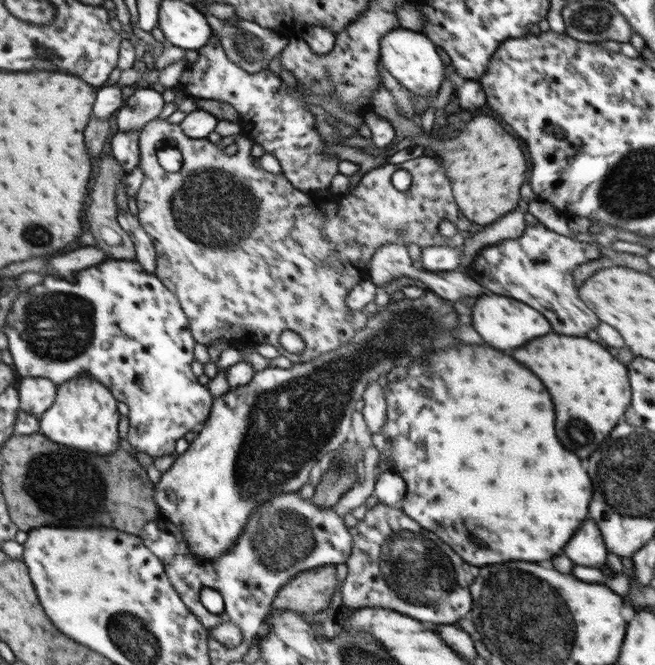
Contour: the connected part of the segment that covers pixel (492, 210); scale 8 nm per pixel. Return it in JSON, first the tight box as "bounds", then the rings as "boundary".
{"bounds":[432,116,526,227],"boundary":[[[476,116],[465,124],[458,138],[436,142],[432,148],[442,158],[458,208],[468,220],[486,227],[518,206],[520,186],[526,178],[526,158],[518,141],[500,122],[490,116]]]}

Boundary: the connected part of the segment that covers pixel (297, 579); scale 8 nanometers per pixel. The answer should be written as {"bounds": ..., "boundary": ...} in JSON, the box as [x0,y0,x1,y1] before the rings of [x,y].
{"bounds":[271,565,341,616],"boundary":[[[325,565],[324,567],[317,567],[304,571],[302,574],[295,575],[276,594],[273,605],[271,606],[271,613],[274,609],[288,609],[291,611],[300,611],[311,616],[317,612],[326,610],[328,605],[331,604],[333,594],[341,587],[336,571],[334,566]]]}

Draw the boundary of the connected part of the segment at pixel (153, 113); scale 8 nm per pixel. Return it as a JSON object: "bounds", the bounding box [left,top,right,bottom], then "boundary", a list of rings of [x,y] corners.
{"bounds":[114,87,164,131],"boundary":[[[152,87],[138,89],[126,96],[123,106],[114,114],[115,131],[141,130],[160,115],[164,105],[162,93],[156,92]]]}

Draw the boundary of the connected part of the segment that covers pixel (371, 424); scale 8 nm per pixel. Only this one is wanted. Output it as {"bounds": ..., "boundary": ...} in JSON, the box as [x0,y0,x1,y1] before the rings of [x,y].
{"bounds":[361,379,388,433],"boundary":[[[376,379],[368,383],[361,399],[364,400],[362,414],[366,425],[368,425],[368,430],[371,433],[382,432],[382,428],[386,425],[388,408],[384,389]]]}

